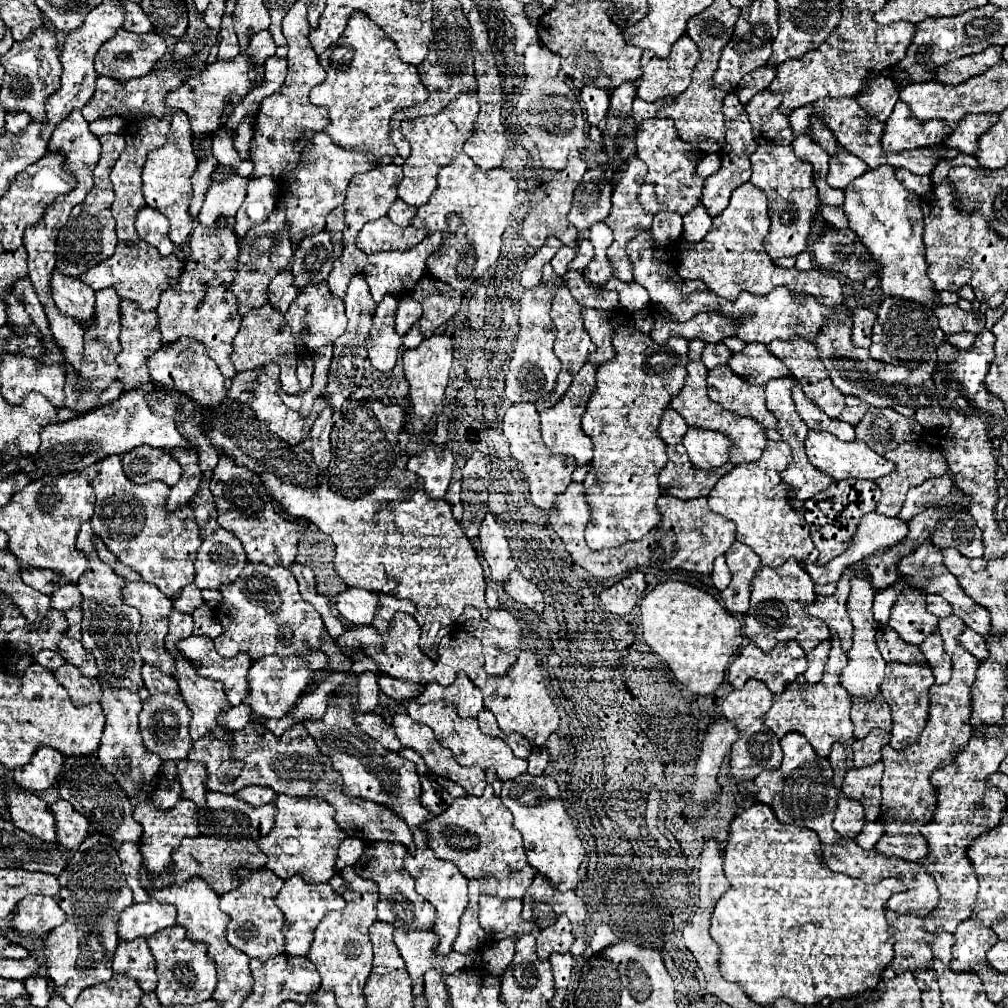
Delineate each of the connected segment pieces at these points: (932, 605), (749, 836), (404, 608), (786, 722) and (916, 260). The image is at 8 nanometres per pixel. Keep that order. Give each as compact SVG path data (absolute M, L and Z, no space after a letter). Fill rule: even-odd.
M927 594L927 610L931 614L935 614L937 618L947 618L953 612L953 608L945 602L945 598L941 598L937 594Z
M753 804L731 822L723 852L725 876L731 882L731 890L715 906L711 936L721 946L723 978L743 984L747 996L757 1004L767 1006L777 998L791 998L803 1006L813 1006L825 998L837 1000L859 994L875 988L881 970L893 960L893 944L887 942L889 924L883 908L891 894L905 890L903 884L897 878L865 884L857 878L835 874L825 866L819 844L813 830L781 824L767 804Z
M377 594L377 596L379 596L379 618L373 620L373 626L379 632L385 632L389 628L389 624L393 622L397 612L415 614L415 606L411 600L401 600L401 598L395 598L391 594Z
M831 638L831 654L823 674L823 680L817 684L805 682L803 676L797 676L781 694L773 696L773 706L769 714L765 714L765 724L783 738L787 732L801 732L809 744L815 748L819 756L829 756L833 742L847 742L853 738L853 722L851 722L851 696L841 686L841 670L847 664L847 652L841 650L841 642Z
M885 164L855 178L845 188L843 210L849 220L849 228L859 236L881 268L881 292L885 296L907 298L919 304L935 302L937 290L927 276L929 264L925 260L921 198L903 188L903 184L895 178L895 168Z

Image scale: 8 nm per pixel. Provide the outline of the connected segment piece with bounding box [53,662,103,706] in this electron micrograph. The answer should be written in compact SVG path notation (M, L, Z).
M67 662L61 668L57 668L53 674L55 674L57 682L67 688L75 706L87 706L87 704L93 704L93 702L101 700L103 688L101 688L99 680L97 678L85 678L77 670L77 666Z

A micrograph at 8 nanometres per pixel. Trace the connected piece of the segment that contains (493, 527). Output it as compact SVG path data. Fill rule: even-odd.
M491 512L479 526L481 558L491 568L491 578L499 584L503 584L507 580L507 574L517 568L509 550L509 542L507 542L507 538L511 536L507 536L505 532L507 530L493 518Z

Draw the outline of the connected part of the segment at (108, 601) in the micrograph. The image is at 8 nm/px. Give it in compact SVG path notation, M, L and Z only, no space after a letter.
M85 522L79 530L77 536L77 548L83 550L83 554L89 560L89 568L85 574L79 578L77 586L83 594L83 648L91 652L97 660L99 668L99 680L105 682L109 688L115 690L131 690L137 694L143 688L143 678L141 678L141 666L143 660L139 656L139 646L137 646L137 632L141 626L141 614L139 610L133 610L133 606L125 606L121 598L121 590L125 586L125 580L115 574L111 566L105 566L101 558L97 558L97 552L93 550L93 528L89 522Z

